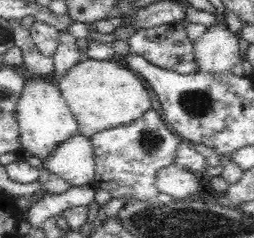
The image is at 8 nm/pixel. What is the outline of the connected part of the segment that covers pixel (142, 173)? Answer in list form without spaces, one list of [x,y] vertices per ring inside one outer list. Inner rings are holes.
[[[154,109],[129,124],[99,132],[91,136],[95,176],[90,184],[111,193],[113,199],[132,199],[130,203],[155,201],[159,194],[155,189],[156,172],[172,164],[181,141]]]

